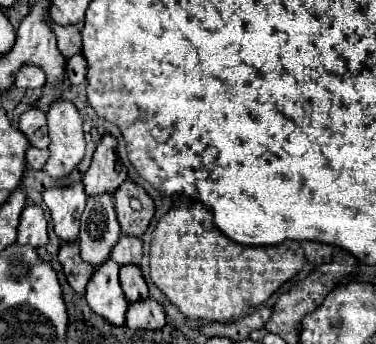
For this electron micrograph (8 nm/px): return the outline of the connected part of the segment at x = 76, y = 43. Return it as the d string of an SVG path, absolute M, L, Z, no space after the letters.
M52 25L57 38L57 47L64 58L69 59L81 51L81 30L76 25Z

